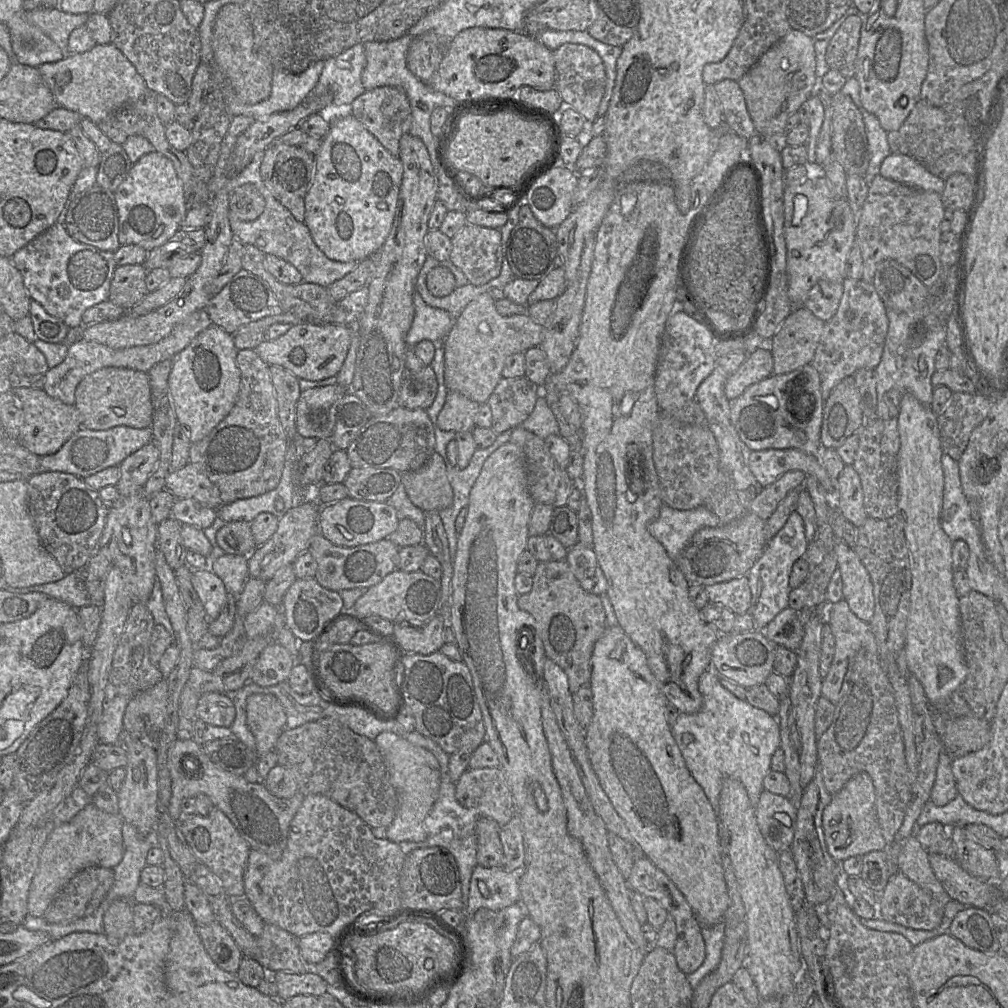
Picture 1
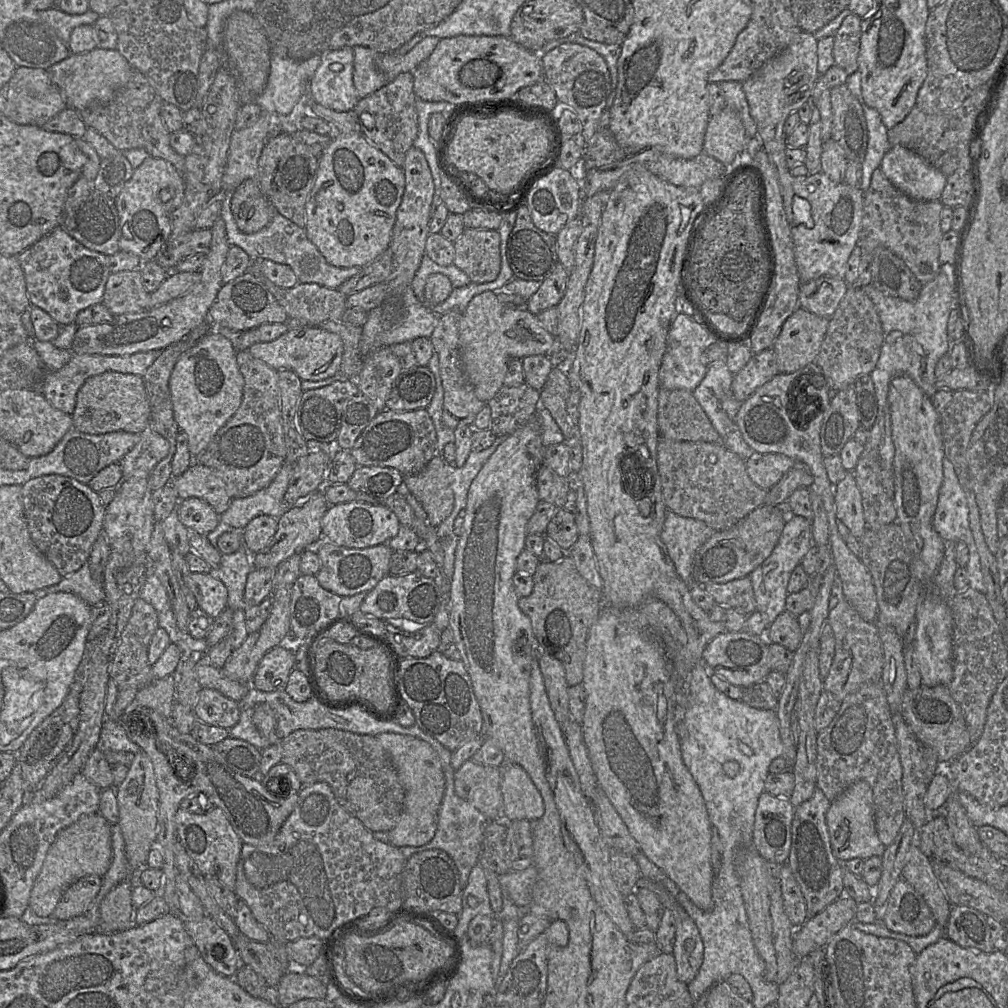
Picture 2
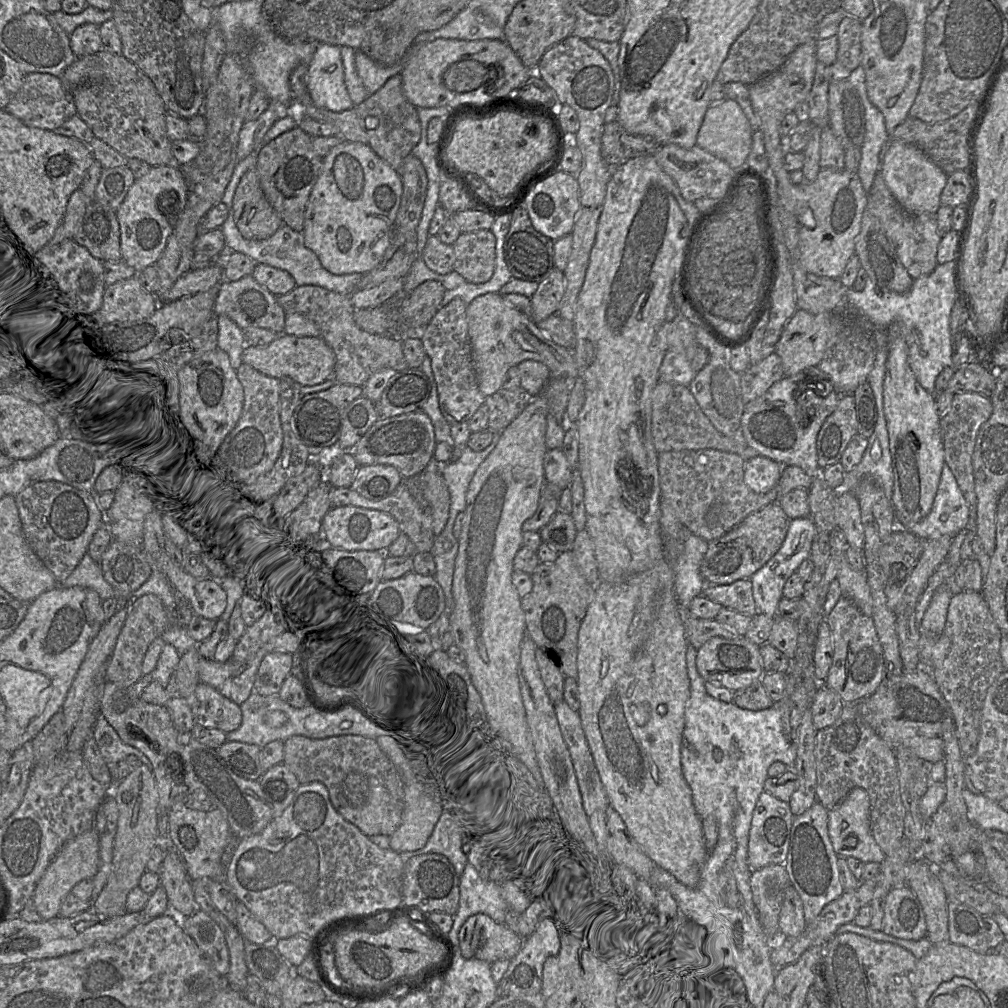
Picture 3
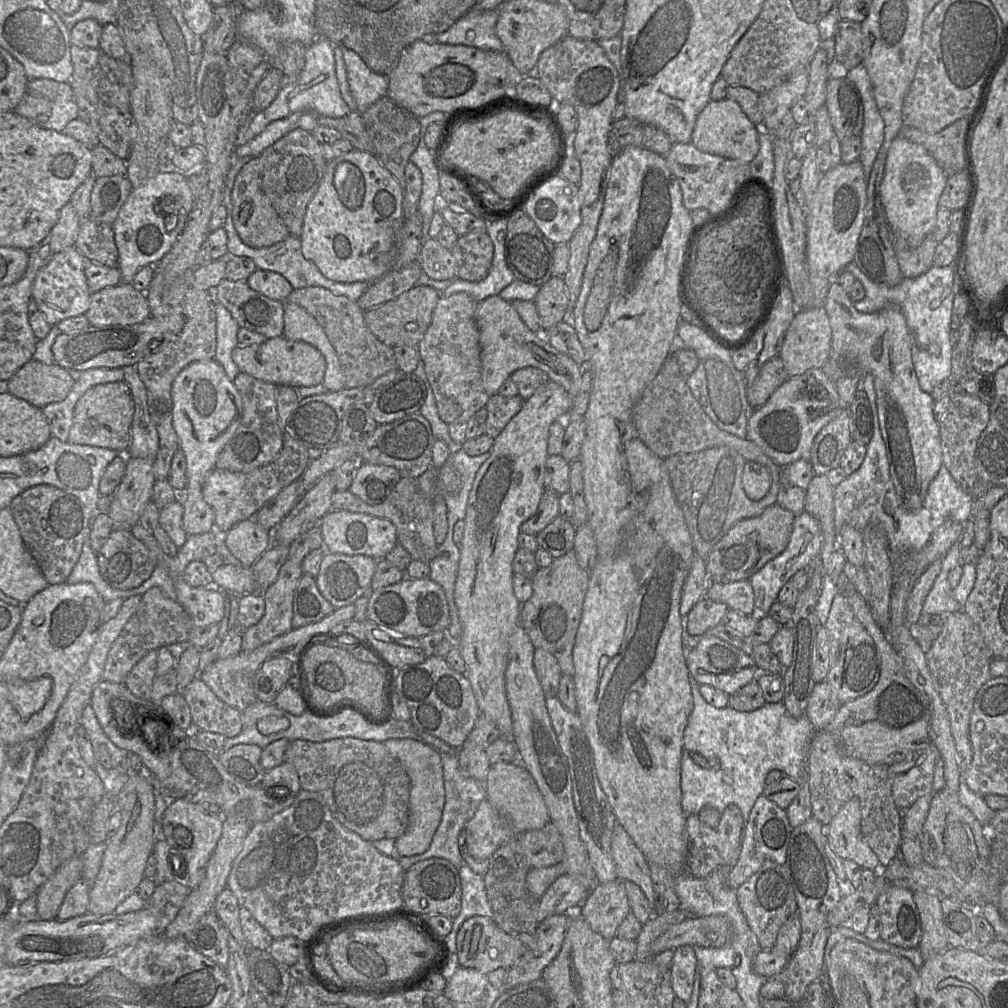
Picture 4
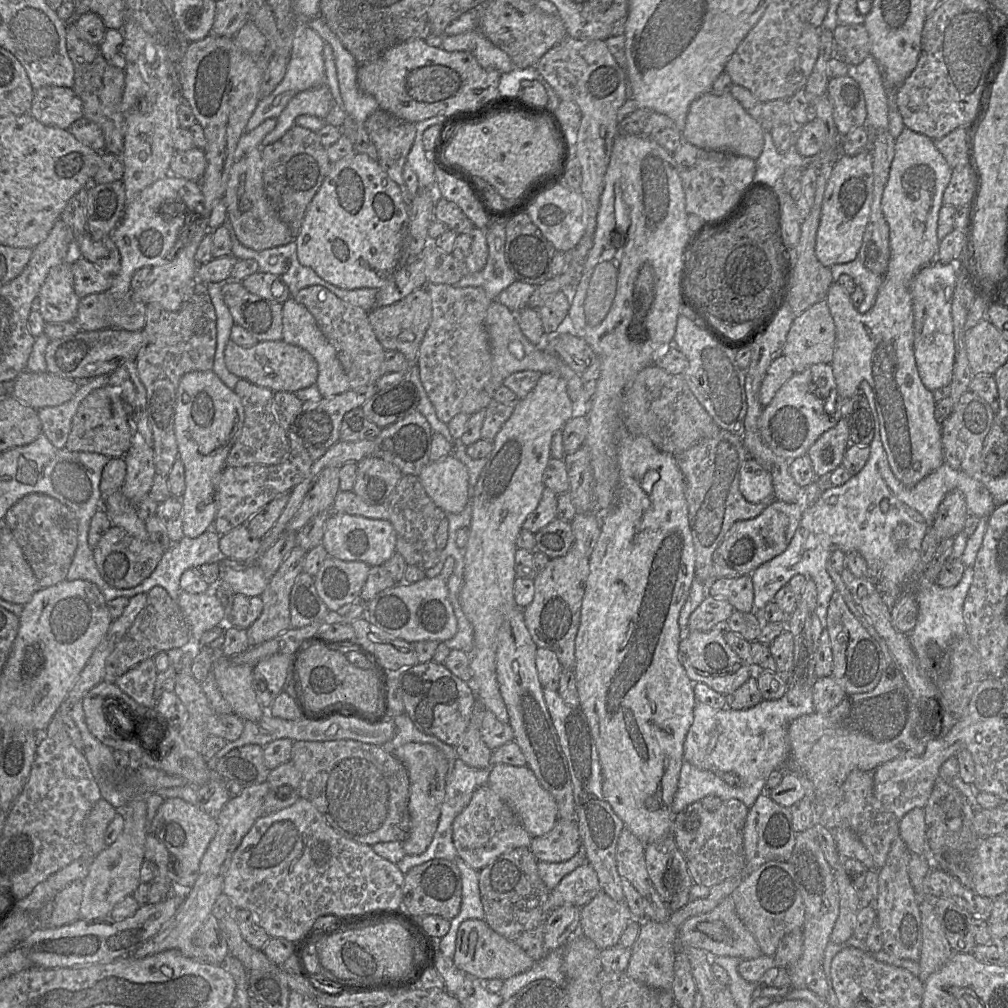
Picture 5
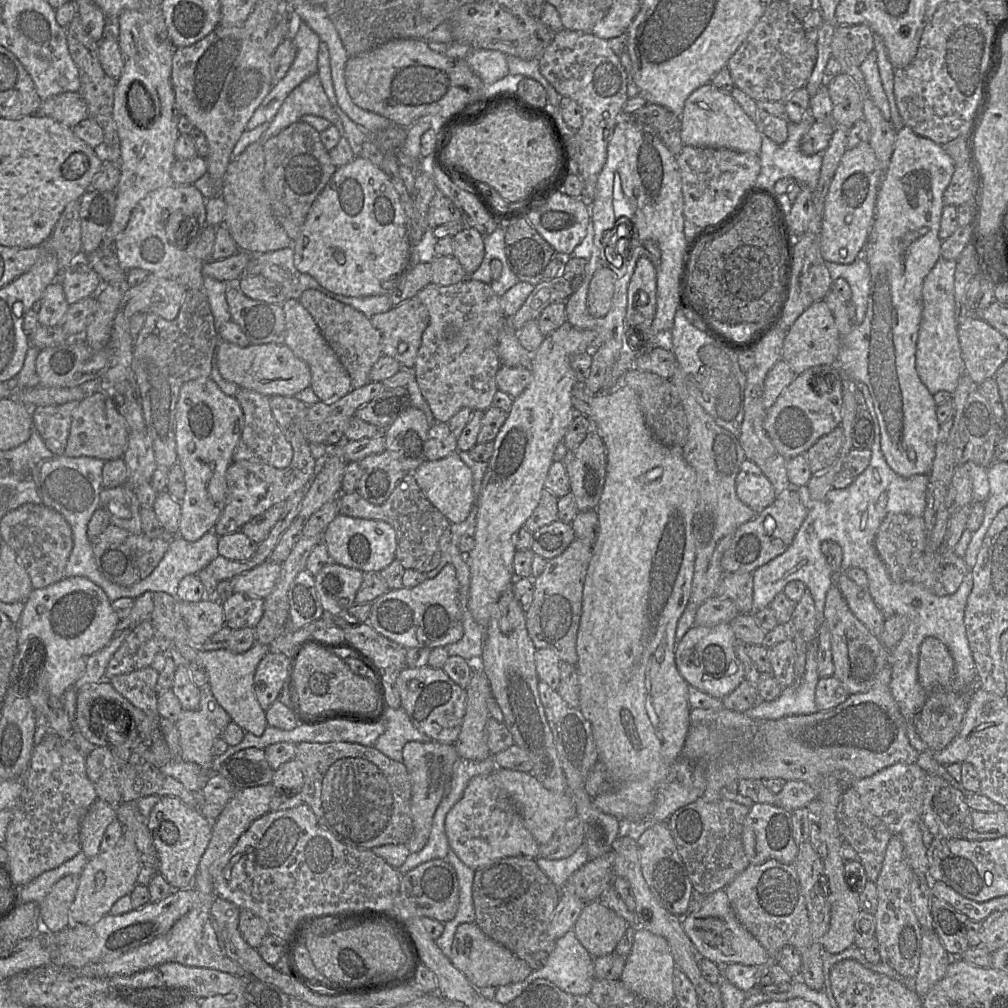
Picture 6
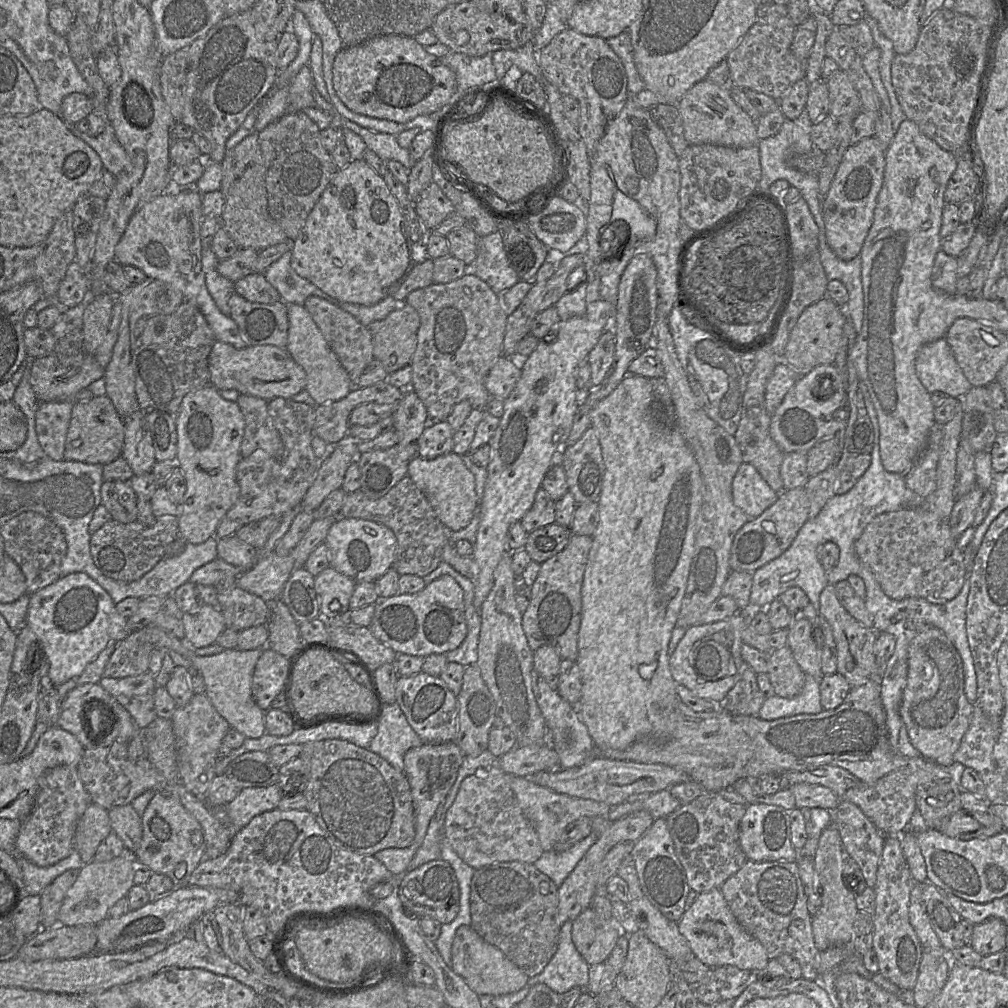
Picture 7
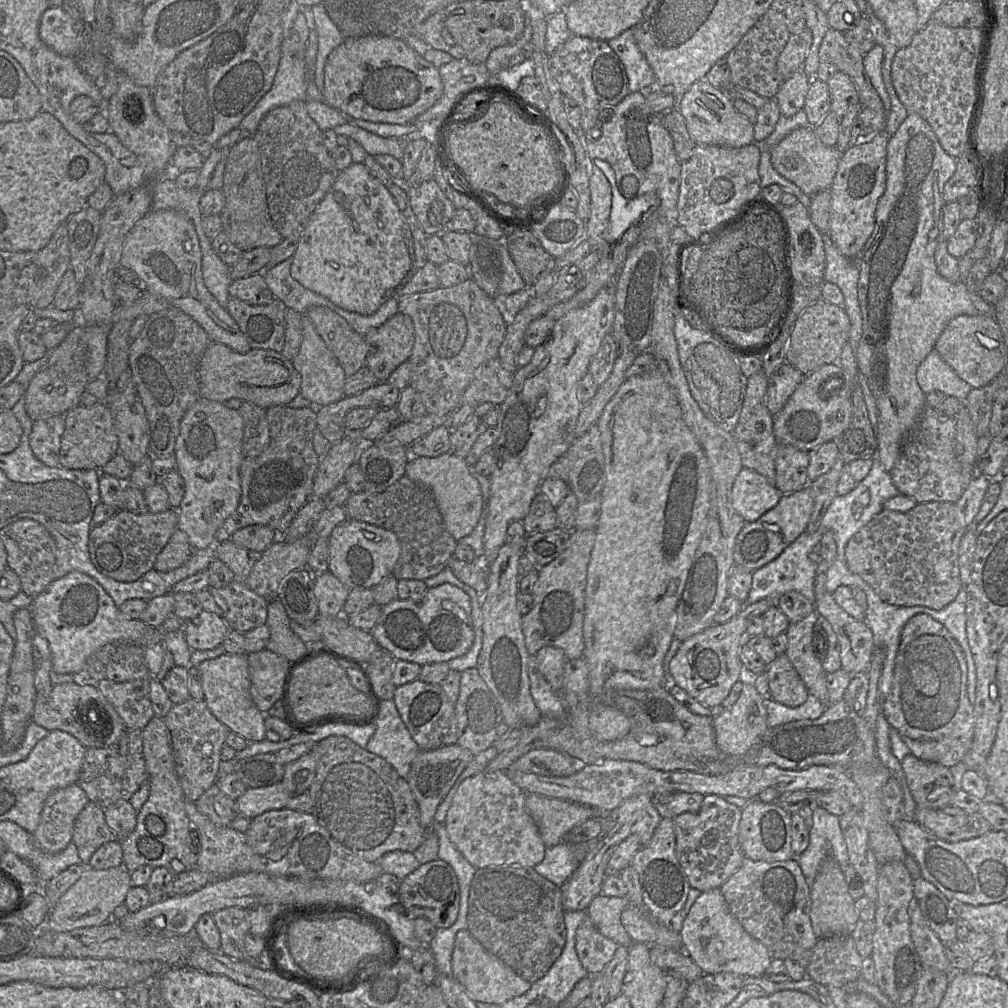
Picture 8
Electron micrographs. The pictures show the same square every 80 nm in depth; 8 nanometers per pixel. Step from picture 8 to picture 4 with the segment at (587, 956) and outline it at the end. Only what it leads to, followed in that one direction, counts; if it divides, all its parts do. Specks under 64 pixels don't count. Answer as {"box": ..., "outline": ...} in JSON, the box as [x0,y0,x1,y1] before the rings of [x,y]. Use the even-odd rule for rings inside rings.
{"box":[577,878,630,941],"outline":[[[617,878],[611,882],[595,884],[577,914],[594,932],[611,941],[630,911],[625,881]]]}

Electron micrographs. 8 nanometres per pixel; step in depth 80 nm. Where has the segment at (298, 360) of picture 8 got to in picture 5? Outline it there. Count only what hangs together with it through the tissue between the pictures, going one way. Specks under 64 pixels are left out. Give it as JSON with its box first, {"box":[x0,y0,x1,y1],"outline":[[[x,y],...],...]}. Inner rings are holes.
{"box":[282,297,350,398],"outline":[[[289,297],[282,304],[282,325],[282,340],[288,344],[304,349],[316,360],[318,365],[318,377],[315,386],[318,388],[322,397],[328,398],[336,396],[350,389],[348,377],[338,359],[335,348],[323,335],[309,310],[292,297]]]}

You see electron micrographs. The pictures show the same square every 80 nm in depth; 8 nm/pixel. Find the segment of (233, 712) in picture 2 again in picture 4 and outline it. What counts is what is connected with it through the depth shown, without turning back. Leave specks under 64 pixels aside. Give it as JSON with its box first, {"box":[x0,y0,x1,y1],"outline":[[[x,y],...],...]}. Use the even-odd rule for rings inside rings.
{"box":[180,676,241,738],"outline":[[[199,676],[180,693],[189,705],[193,729],[219,733],[226,738],[241,732],[241,711],[221,701]]]}

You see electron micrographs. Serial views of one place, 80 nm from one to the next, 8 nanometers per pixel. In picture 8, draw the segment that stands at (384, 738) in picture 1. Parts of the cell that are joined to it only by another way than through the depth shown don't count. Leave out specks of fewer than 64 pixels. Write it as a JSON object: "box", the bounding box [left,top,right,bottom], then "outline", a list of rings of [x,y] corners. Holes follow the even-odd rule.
{"box":[407,744,474,831],"outline":[[[452,744],[434,750],[420,750],[413,759],[407,782],[419,808],[421,826],[426,831],[431,829],[439,804],[473,758],[474,754],[471,751],[458,744]]]}

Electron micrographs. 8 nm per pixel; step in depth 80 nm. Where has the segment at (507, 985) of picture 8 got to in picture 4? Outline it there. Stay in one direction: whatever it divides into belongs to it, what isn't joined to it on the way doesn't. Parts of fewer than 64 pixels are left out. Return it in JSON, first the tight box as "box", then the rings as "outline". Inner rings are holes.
{"box":[455,915,527,975],"outline":[[[475,915],[465,920],[457,933],[455,965],[464,968],[474,968],[488,975],[490,972],[496,970],[497,968],[511,968],[516,963],[516,961],[521,956],[523,956],[526,950],[527,948],[520,940],[512,937],[501,928],[499,928],[492,920],[492,918]]]}

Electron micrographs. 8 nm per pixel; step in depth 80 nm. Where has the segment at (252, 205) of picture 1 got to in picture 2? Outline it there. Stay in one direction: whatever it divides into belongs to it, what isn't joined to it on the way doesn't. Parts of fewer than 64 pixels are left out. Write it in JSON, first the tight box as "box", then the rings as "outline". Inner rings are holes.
{"box":[230,179,276,234],"outline":[[[254,179],[245,180],[234,190],[230,205],[237,227],[245,234],[266,227],[276,211]]]}

